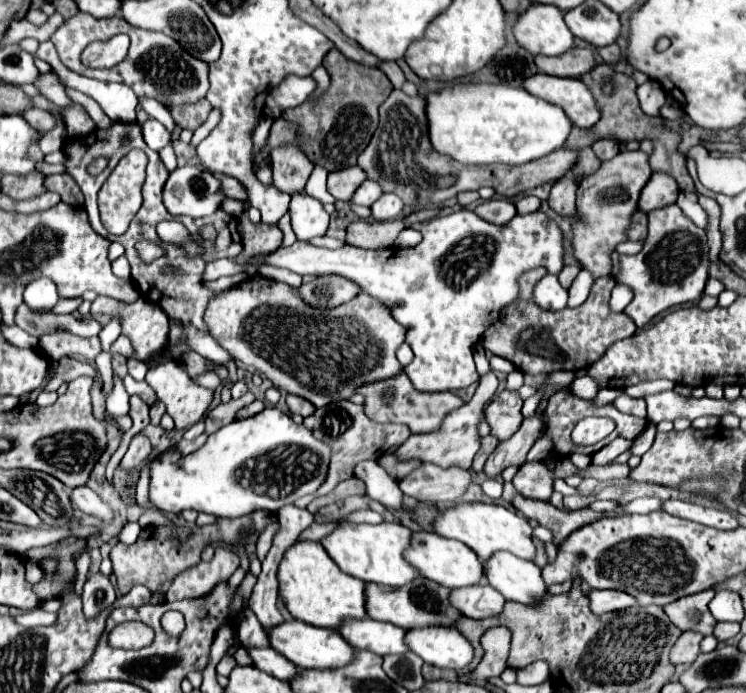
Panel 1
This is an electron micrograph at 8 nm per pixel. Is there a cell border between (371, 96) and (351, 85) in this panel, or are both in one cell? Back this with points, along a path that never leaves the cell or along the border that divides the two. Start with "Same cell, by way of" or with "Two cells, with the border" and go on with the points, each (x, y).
Same cell, by way of (358, 96)

